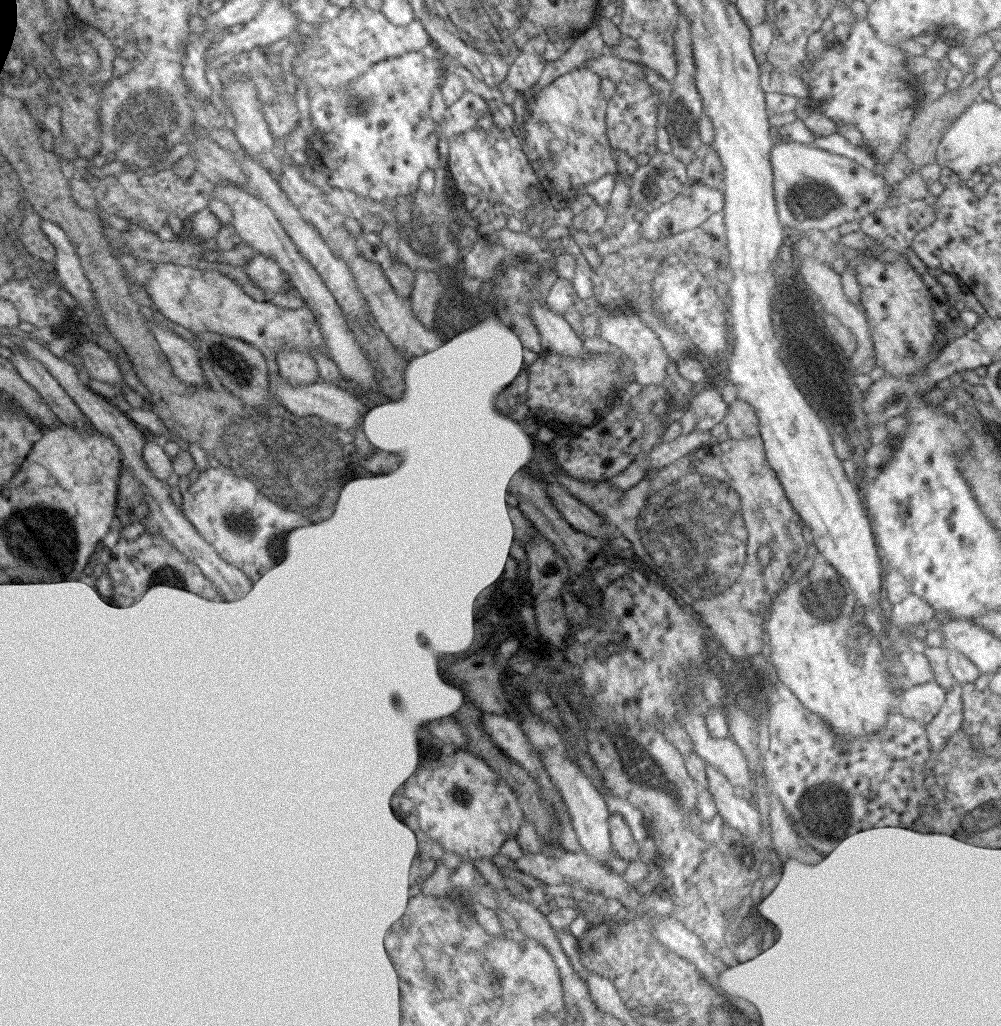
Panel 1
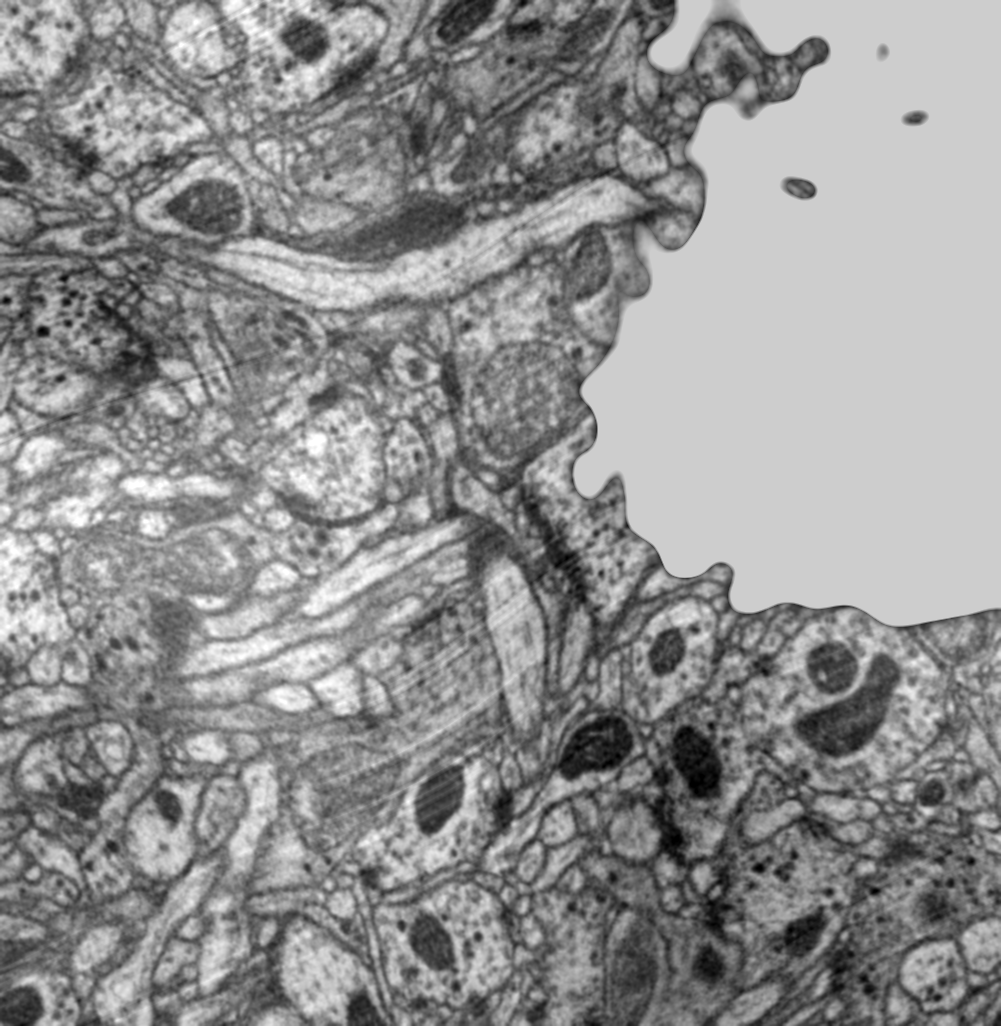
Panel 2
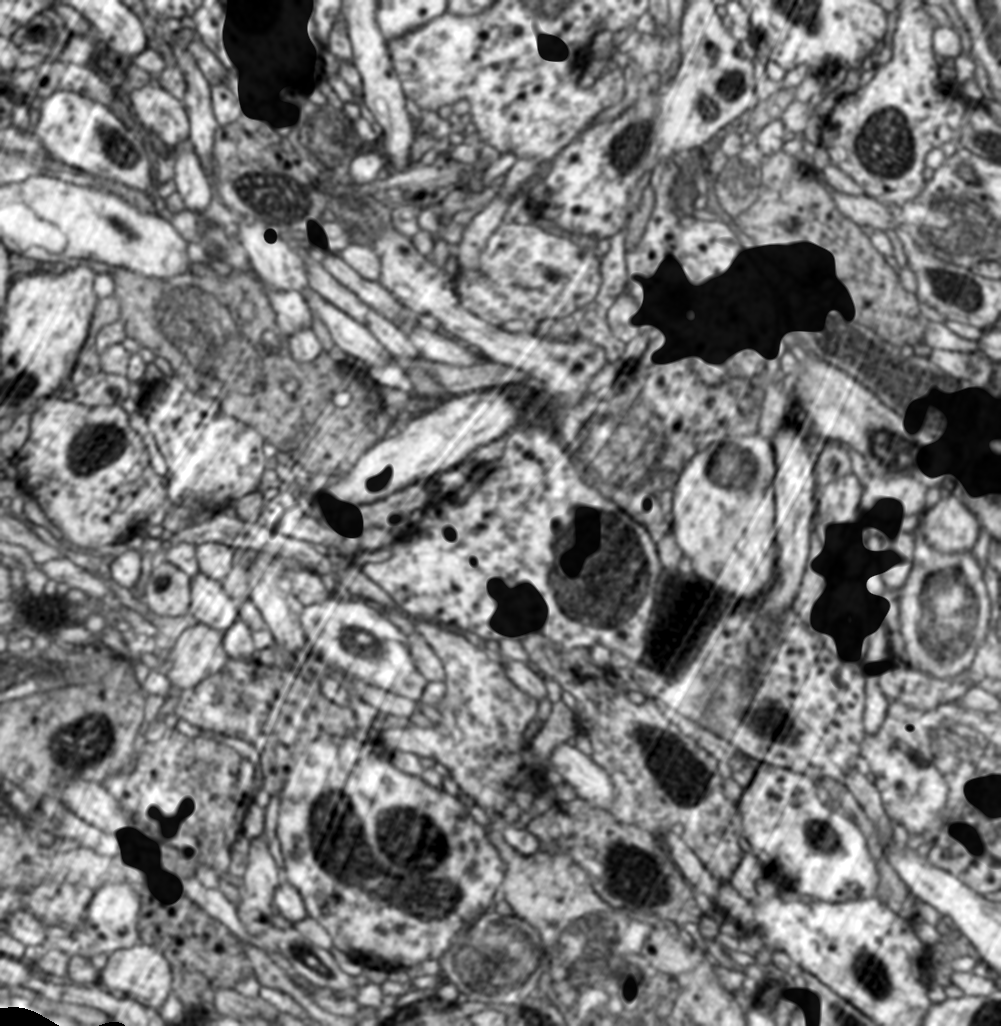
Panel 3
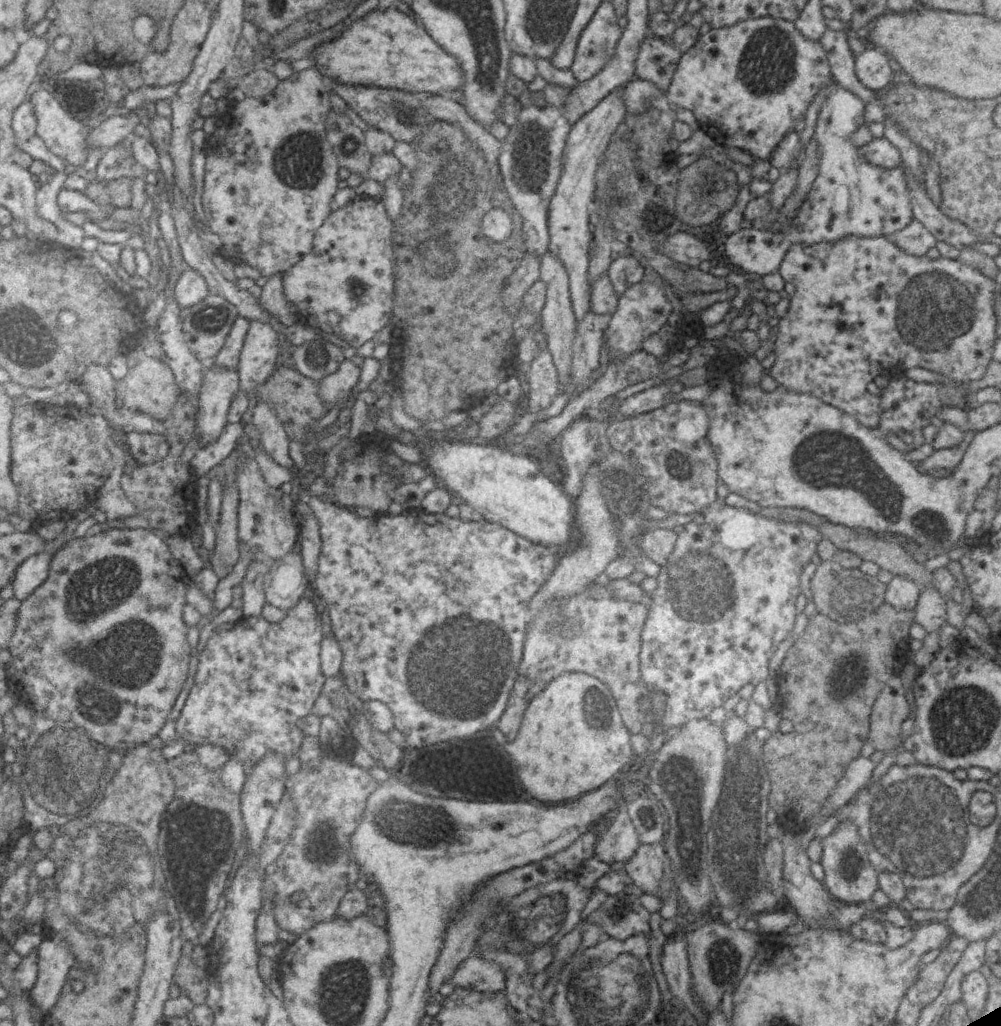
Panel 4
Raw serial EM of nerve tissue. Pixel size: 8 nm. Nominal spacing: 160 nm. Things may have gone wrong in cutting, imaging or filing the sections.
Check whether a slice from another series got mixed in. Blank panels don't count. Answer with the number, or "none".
none

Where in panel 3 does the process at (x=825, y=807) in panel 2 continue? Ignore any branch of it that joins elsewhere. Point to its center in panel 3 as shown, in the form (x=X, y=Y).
(x=256, y=914)

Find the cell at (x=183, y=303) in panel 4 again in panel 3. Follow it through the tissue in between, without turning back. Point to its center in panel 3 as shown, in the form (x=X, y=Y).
(x=126, y=568)

